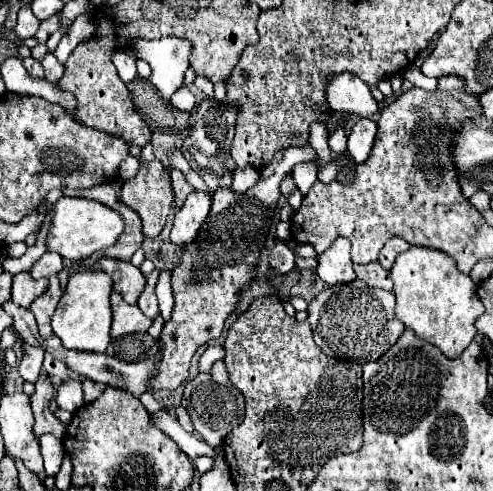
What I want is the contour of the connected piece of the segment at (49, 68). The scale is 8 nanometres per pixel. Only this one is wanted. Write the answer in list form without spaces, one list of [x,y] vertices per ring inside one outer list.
[[[47,53],[41,61],[43,69],[45,69],[45,79],[47,81],[57,81],[61,75],[63,75],[63,65],[55,59],[53,53]]]

